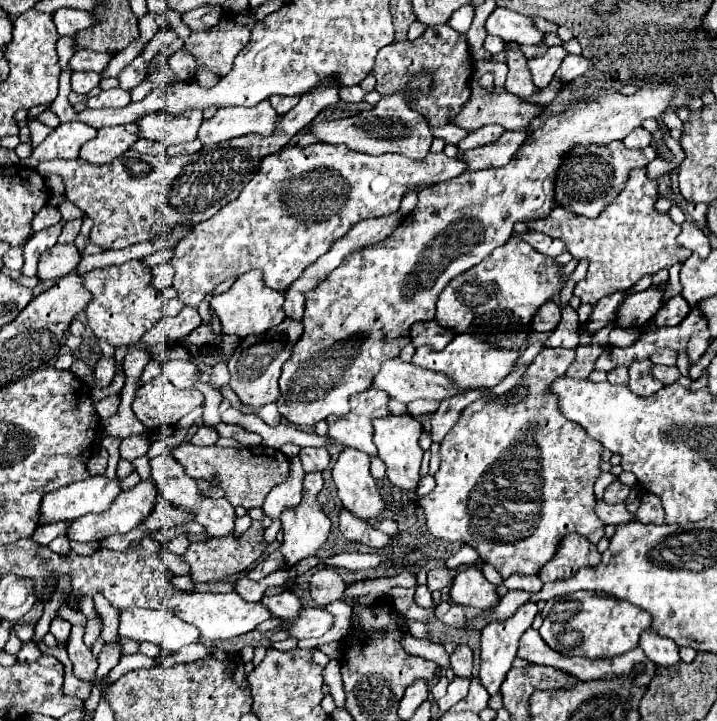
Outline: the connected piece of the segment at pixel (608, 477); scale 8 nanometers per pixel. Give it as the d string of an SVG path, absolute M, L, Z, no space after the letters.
M602 472L602 474L598 476L598 480L596 480L596 484L594 484L594 490L596 490L596 500L600 500L600 498L602 498L604 488L606 488L612 480L614 480L614 476L612 476L610 472Z

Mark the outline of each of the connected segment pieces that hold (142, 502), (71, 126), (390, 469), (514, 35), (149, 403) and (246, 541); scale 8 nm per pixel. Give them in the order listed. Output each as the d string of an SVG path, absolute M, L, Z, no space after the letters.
M154 478L142 480L132 490L118 494L108 510L74 520L66 530L66 538L70 542L98 542L98 540L106 538L106 536L112 536L112 534L118 534L118 532L120 534L130 532L130 528L134 528L134 524L142 522L150 514L150 508L154 508L154 500L158 500L158 488L154 488Z
M66 122L54 128L44 142L40 142L34 150L32 156L22 160L22 164L34 168L42 160L54 160L54 158L78 158L78 152L84 142L92 140L96 136L96 128L90 128L82 122Z
M388 414L384 418L376 418L374 422L374 444L378 448L380 460L386 464L386 476L392 484L396 484L402 490L414 490L418 486L418 470L422 464L422 448L418 444L422 434L422 424L410 414Z
M496 8L486 20L486 30L488 34L500 36L504 42L518 42L528 46L544 44L544 32L534 26L534 20L508 8Z
M158 374L136 390L132 412L148 430L154 430L158 426L174 426L184 414L192 412L202 402L204 396L200 390L180 390L170 384L166 376Z
M252 520L252 526L240 536L240 540L234 538L234 534L228 534L224 538L210 538L206 542L192 542L190 548L184 554L184 560L190 564L192 580L194 582L226 582L230 576L236 576L242 570L248 570L252 564L256 564L266 550L264 542L264 528L258 520Z

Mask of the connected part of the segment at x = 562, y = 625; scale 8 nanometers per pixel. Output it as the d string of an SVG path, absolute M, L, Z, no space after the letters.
M572 592L546 602L542 610L542 640L566 656L612 658L638 646L638 636L650 628L650 614L642 608L602 592Z

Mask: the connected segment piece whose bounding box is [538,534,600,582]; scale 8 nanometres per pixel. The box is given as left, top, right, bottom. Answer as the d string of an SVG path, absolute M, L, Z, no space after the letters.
M568 534L560 540L552 560L548 560L540 568L538 578L542 582L562 580L574 576L574 572L578 572L578 568L582 566L598 566L598 564L600 564L600 552L596 550L596 546L580 534Z

